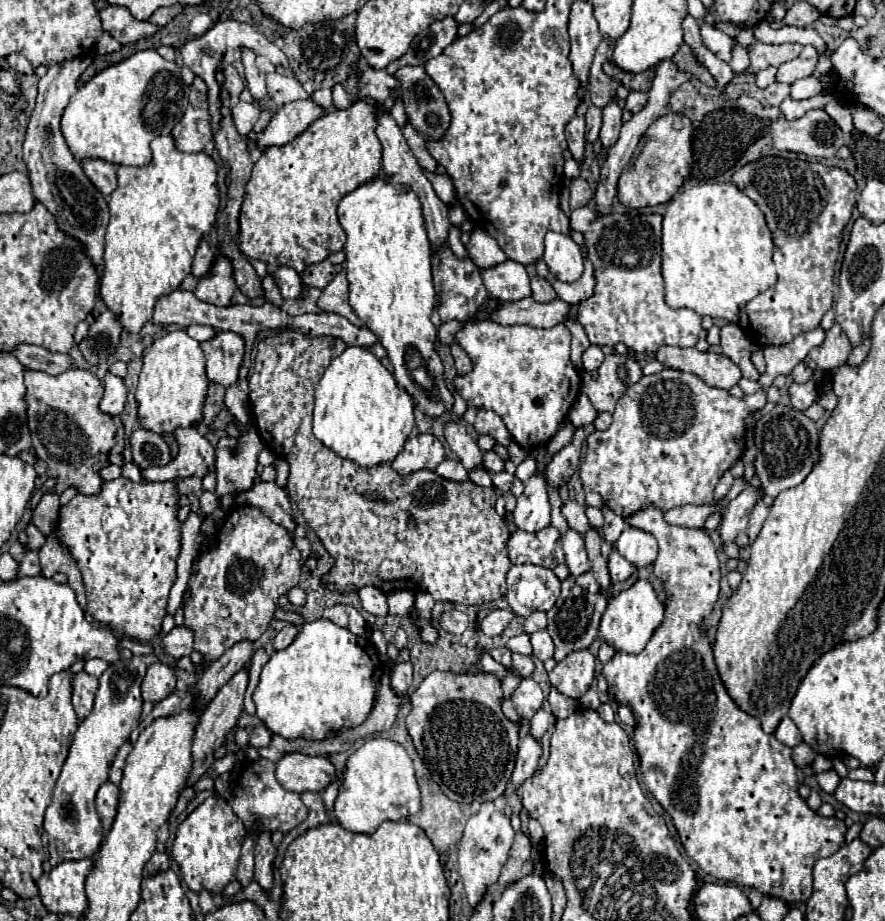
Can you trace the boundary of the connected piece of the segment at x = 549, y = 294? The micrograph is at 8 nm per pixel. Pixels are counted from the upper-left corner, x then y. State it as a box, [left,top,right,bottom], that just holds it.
[532,276,556,302]

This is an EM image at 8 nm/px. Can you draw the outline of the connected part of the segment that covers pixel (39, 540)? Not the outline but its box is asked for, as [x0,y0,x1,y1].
[24,522,46,550]

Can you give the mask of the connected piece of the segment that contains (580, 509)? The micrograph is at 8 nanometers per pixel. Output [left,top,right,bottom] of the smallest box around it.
[562,500,590,534]

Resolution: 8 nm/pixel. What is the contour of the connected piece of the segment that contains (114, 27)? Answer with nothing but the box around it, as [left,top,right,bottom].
[100,6,158,44]

